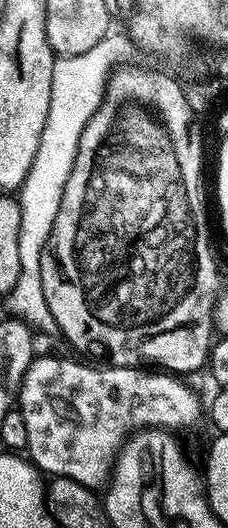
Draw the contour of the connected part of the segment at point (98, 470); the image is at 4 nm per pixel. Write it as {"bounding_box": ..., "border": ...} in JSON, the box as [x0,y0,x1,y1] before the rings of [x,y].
{"bounding_box":[17,354,199,489],"border":[[[40,354],[31,360],[29,369],[17,389],[17,410],[25,417],[25,429],[29,433],[26,454],[29,456],[30,462],[34,463],[40,472],[46,473],[48,471],[48,476],[69,477],[86,487],[92,489],[102,488],[108,482],[112,466],[115,462],[115,456],[119,453],[119,448],[123,446],[125,440],[132,433],[148,427],[160,429],[187,427],[190,423],[195,423],[199,419],[198,397],[179,380],[182,378],[176,377],[174,374],[164,373],[159,369],[144,369],[143,367],[112,367],[110,365],[95,365],[99,367],[90,367],[87,363],[74,363],[71,359],[58,359],[55,355],[42,355]]]}

